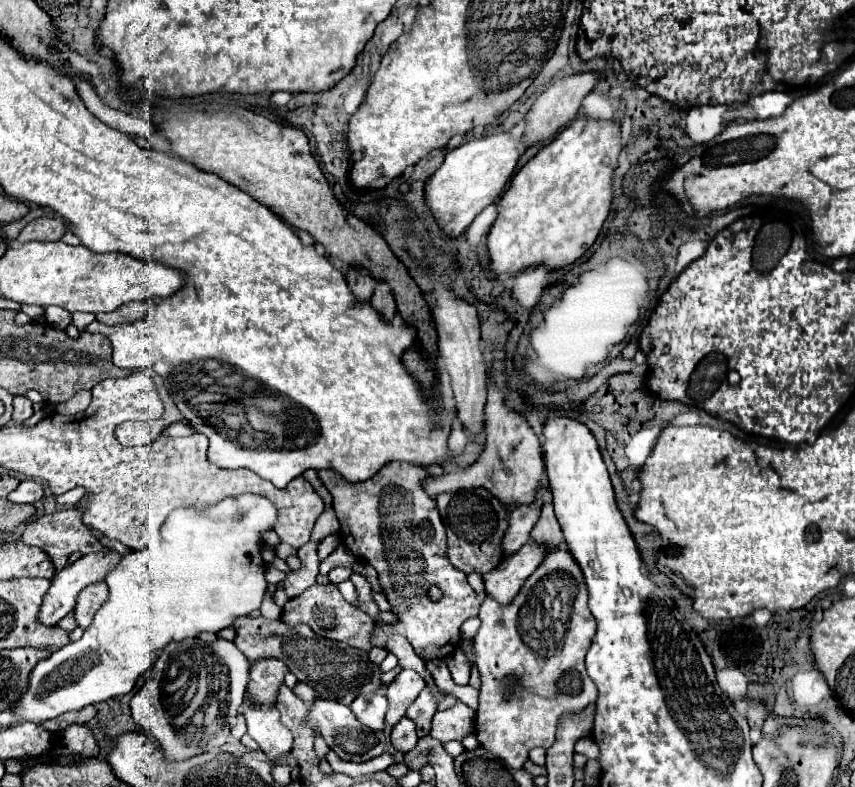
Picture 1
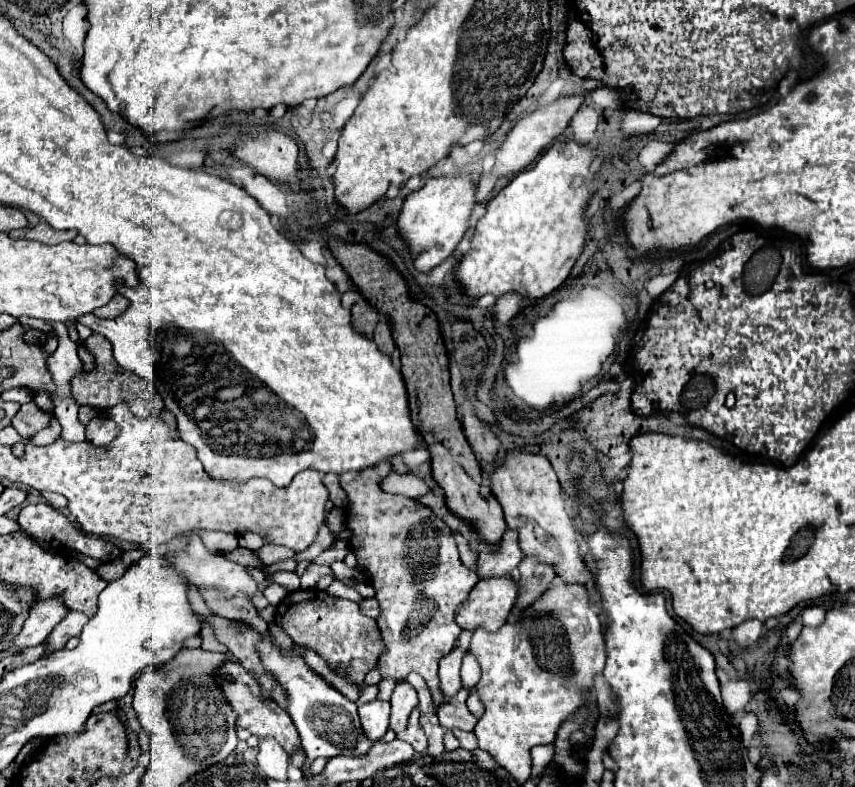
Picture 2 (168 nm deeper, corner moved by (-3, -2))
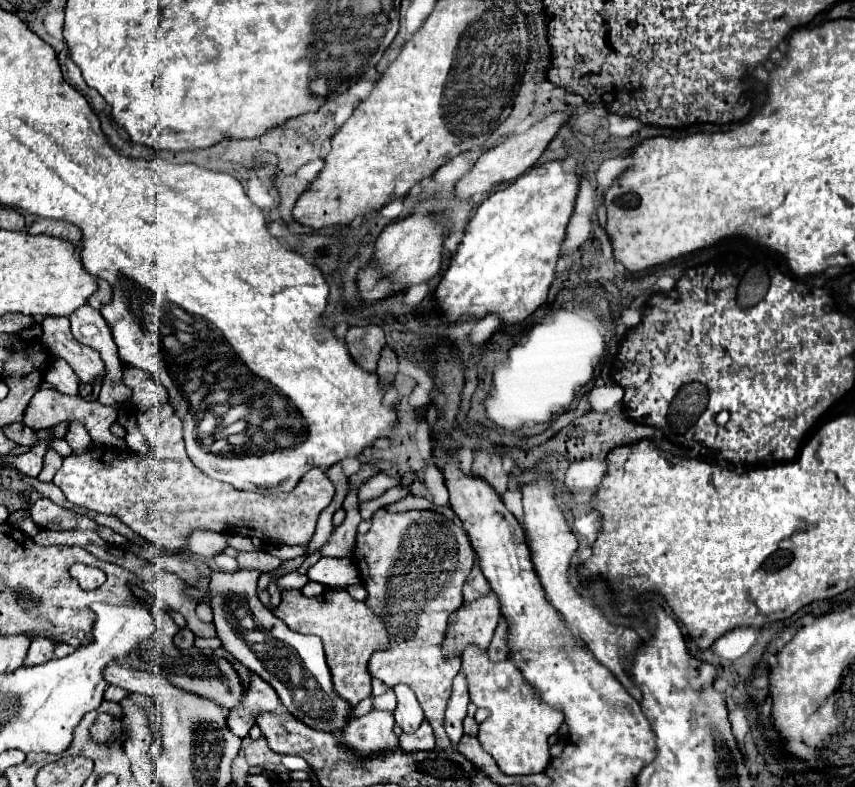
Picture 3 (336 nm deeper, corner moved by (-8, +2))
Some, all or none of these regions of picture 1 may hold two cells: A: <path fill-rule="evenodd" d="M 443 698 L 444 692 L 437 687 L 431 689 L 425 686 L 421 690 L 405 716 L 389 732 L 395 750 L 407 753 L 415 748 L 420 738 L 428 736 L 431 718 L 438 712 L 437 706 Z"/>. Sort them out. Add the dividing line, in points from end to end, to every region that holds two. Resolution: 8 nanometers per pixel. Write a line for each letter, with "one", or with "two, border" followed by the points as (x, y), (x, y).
A: two, border (404, 716), (407, 716), (414, 723), (417, 734), (420, 737)

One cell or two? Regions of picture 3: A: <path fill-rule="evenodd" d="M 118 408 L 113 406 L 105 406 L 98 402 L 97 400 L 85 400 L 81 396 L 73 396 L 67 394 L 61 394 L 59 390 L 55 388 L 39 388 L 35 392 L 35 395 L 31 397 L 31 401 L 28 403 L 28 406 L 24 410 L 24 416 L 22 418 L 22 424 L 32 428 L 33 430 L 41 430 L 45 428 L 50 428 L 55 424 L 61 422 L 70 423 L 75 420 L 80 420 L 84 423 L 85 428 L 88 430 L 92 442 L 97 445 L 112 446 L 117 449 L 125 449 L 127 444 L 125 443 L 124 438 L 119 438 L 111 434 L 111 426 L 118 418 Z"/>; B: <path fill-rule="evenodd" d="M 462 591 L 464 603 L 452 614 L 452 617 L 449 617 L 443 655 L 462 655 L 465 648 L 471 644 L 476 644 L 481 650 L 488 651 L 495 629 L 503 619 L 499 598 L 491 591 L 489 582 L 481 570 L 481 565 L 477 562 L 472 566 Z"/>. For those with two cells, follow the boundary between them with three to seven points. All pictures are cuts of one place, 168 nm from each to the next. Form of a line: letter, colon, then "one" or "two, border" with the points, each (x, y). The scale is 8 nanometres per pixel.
A: one
B: two, border (492, 591), (480, 594), (473, 600), (464, 602)

